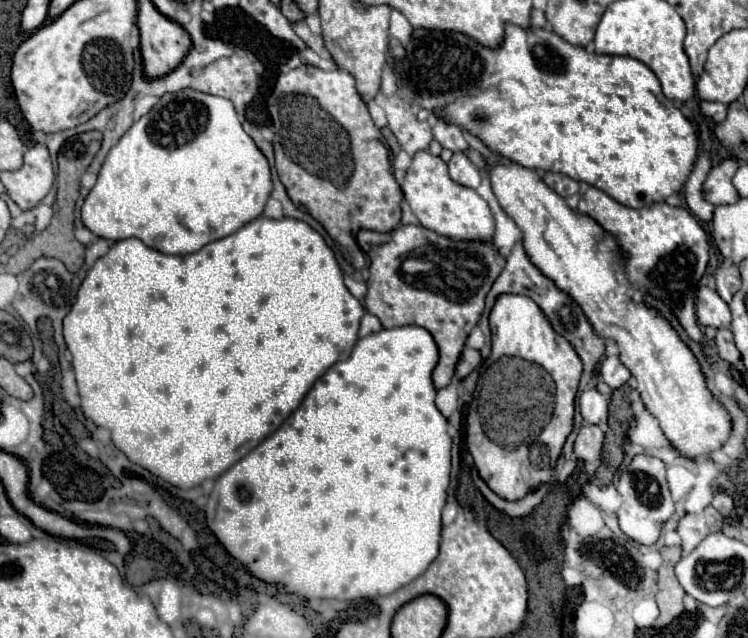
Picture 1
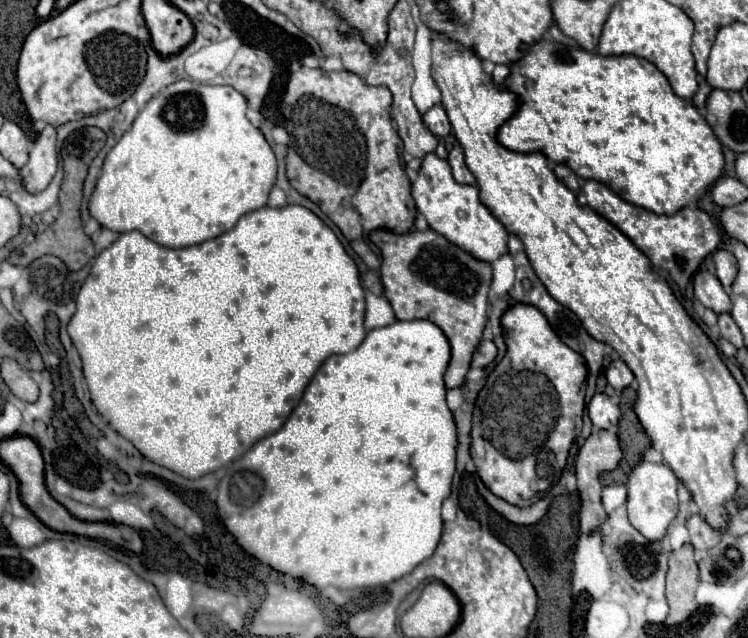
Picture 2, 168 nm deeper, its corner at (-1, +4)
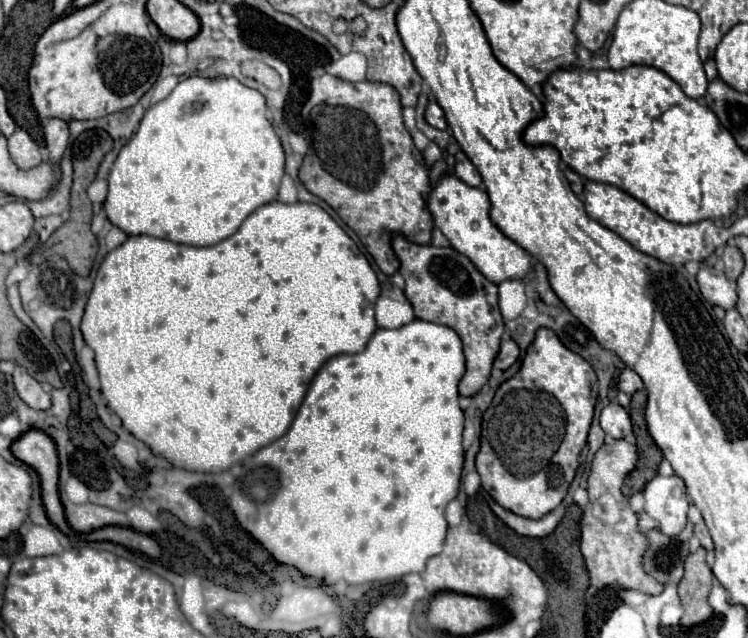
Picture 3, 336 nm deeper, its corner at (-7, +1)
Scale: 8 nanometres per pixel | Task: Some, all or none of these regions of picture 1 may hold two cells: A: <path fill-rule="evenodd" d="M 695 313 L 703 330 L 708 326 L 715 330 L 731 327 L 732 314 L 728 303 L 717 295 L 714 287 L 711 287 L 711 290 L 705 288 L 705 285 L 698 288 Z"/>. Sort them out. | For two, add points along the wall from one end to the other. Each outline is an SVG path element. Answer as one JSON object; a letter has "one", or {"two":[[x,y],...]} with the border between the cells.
{"A":"one"}

